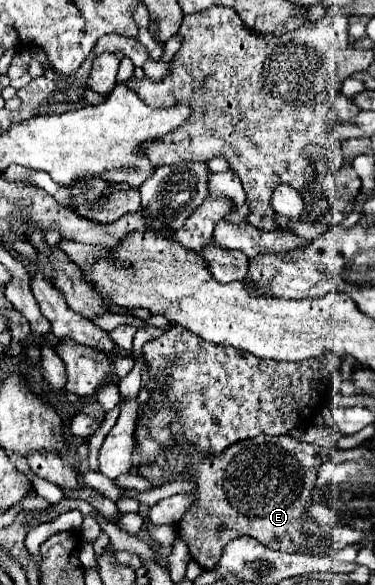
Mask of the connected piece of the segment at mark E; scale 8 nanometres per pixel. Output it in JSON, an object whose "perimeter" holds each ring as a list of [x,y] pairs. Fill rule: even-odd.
{"perimeter":[[[258,435],[254,439],[240,441],[236,445],[226,447],[226,451],[222,451],[222,455],[198,455],[198,451],[194,451],[194,447],[190,447],[190,443],[182,443],[182,445],[174,443],[174,447],[166,447],[164,457],[158,459],[158,463],[140,465],[138,471],[144,479],[152,481],[154,485],[158,485],[158,481],[162,481],[162,477],[174,477],[176,473],[188,473],[192,477],[190,481],[196,485],[192,495],[196,495],[196,501],[178,521],[176,533],[180,539],[184,539],[188,543],[192,559],[202,569],[214,569],[222,557],[224,547],[242,535],[250,535],[270,549],[282,549],[280,552],[290,551],[290,549],[296,551],[292,553],[303,550],[308,555],[310,551],[306,550],[304,543],[306,543],[306,538],[316,534],[315,529],[318,529],[308,513],[308,507],[312,503],[312,489],[314,489],[314,483],[318,477],[318,469],[326,459],[328,459],[328,449],[324,449],[320,445],[296,441],[292,435],[282,435],[282,437]],[[230,465],[232,465],[232,501],[224,487]]]}

